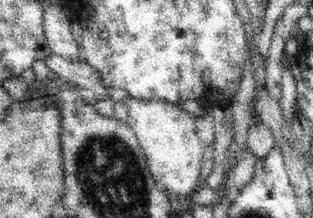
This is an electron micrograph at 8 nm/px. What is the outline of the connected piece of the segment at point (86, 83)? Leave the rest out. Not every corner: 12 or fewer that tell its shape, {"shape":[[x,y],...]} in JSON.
{"shape":[[51,53],[46,65],[65,80],[111,100],[101,73],[85,59]]}

